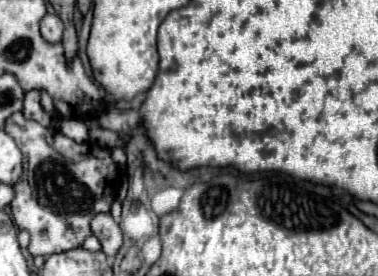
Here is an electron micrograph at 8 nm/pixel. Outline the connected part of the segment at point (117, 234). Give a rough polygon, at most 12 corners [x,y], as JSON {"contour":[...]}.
{"contour":[[110,214],[92,220],[92,232],[106,256],[116,256],[122,230]]}

